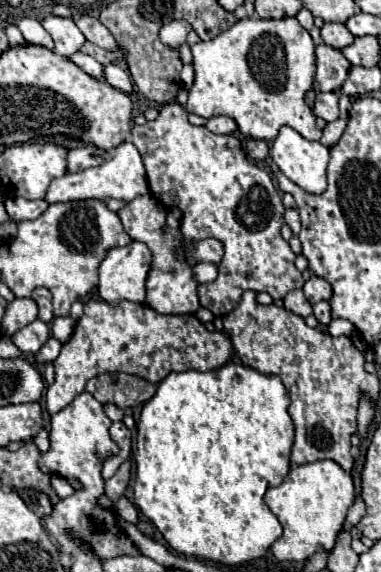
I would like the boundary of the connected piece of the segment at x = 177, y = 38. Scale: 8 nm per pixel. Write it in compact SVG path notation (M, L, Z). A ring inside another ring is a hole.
M172 20L166 26L160 28L160 42L172 50L178 50L186 42L186 34L180 30L180 26L186 26L184 20Z

